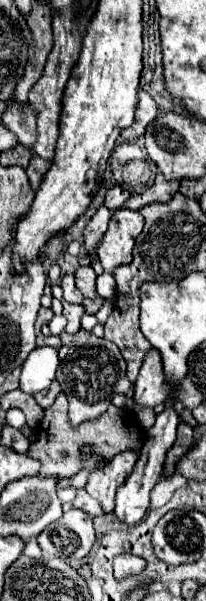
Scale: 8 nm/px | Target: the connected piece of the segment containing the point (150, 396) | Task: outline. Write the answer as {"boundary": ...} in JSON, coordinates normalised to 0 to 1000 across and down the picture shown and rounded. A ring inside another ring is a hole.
{"boundary":[[[752,579],[723,582],[723,589],[704,592],[646,649],[655,649],[646,669],[675,676],[733,676],[743,679],[743,676],[772,676],[801,669],[820,642],[801,639],[782,592]]]}

